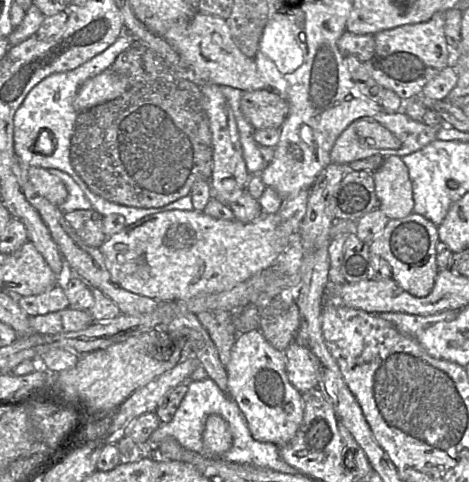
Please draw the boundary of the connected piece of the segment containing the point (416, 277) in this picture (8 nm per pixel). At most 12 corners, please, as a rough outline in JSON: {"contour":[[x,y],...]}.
{"contour":[[411,213],[370,243],[391,278],[427,296],[439,272],[438,227]]}

